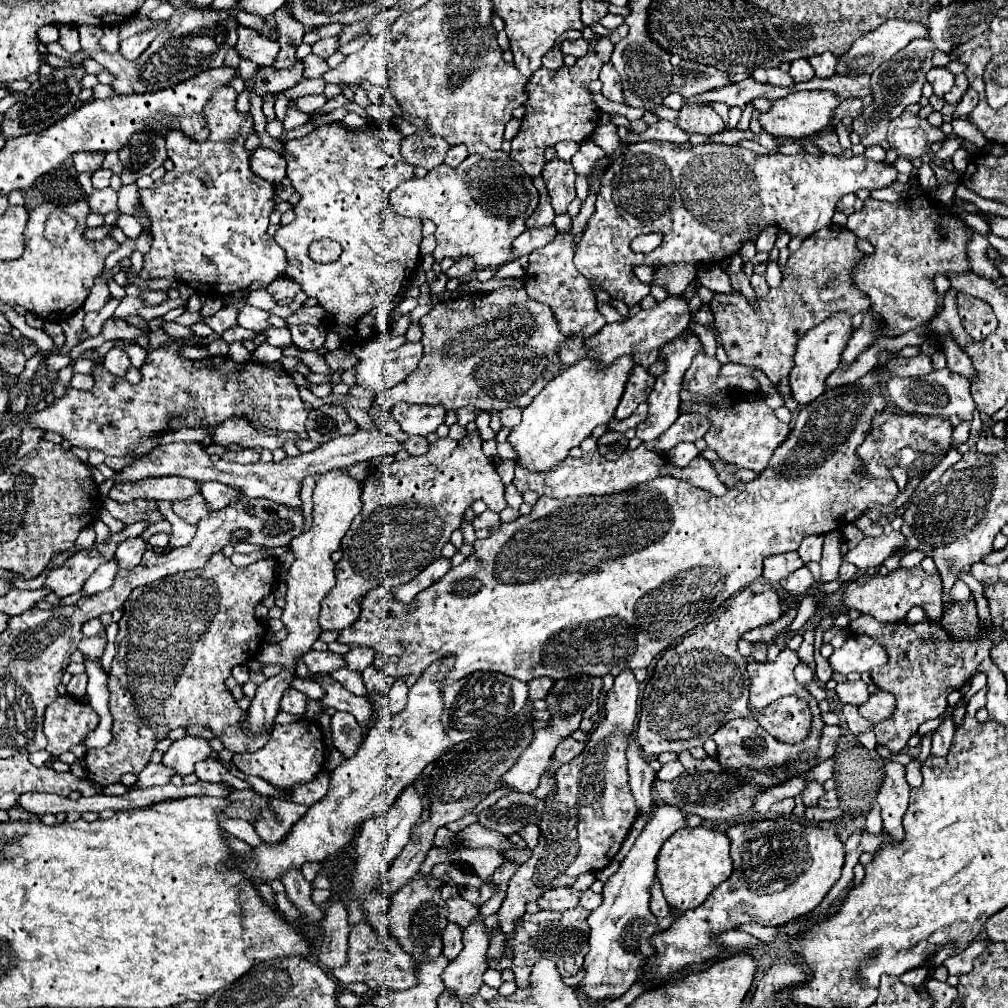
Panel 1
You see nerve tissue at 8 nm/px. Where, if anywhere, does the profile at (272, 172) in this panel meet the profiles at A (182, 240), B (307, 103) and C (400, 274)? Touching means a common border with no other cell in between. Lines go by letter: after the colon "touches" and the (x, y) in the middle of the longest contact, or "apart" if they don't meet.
A: touches (258, 174)
B: apart
C: touches (286, 167)

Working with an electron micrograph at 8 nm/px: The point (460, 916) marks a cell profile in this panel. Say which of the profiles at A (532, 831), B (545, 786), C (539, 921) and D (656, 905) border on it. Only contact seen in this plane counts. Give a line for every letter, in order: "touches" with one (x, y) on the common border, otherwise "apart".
A: apart
B: apart
C: apart
D: apart

